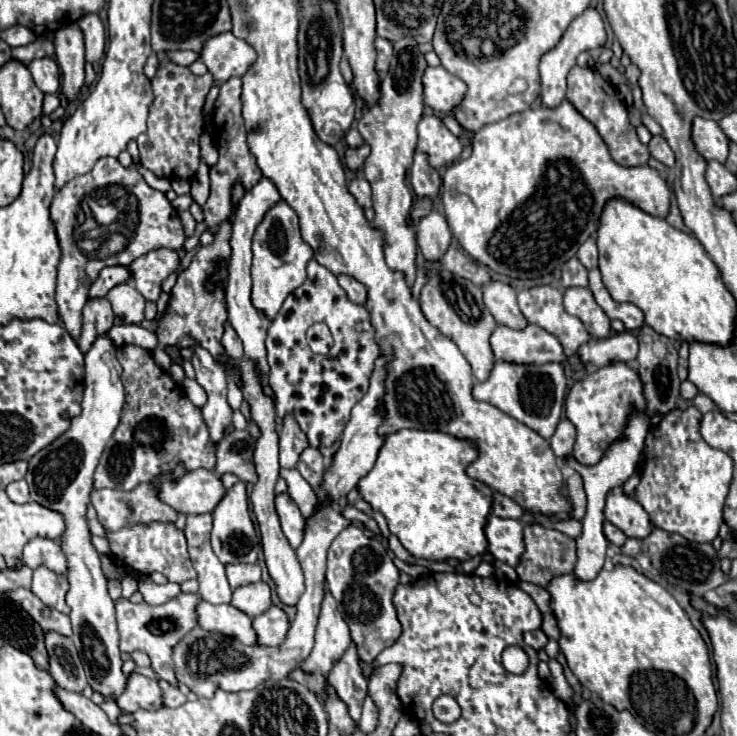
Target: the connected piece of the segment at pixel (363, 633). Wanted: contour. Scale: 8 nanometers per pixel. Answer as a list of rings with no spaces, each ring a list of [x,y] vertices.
[[[356,526],[344,528],[328,550],[326,582],[338,602],[338,610],[350,628],[352,642],[358,648],[358,658],[372,662],[376,654],[396,642],[400,636],[400,622],[392,606],[392,594],[398,586],[398,568],[384,546],[368,546],[370,538]]]

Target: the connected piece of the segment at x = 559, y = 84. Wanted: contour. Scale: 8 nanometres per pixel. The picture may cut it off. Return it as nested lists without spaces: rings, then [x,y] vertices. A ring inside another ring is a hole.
[[[586,8],[578,18],[572,20],[572,24],[564,32],[562,40],[550,52],[546,52],[540,60],[542,102],[544,102],[544,106],[558,106],[564,100],[564,96],[566,96],[566,76],[568,76],[570,68],[576,64],[576,56],[580,52],[586,52],[586,50],[602,48],[604,44],[606,44],[606,30],[604,30],[602,16],[598,14],[596,8]]]

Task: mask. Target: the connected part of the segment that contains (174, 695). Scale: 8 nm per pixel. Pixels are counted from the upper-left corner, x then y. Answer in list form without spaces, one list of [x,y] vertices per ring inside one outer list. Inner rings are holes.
[[[156,678],[160,690],[162,690],[162,704],[168,706],[168,708],[178,708],[186,702],[186,696],[176,688],[176,686],[170,686],[166,680],[162,678]]]

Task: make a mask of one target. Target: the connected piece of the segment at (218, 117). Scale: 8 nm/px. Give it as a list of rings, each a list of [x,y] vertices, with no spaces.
[[[230,78],[220,86],[220,94],[216,98],[216,110],[214,110],[214,138],[218,144],[218,162],[209,171],[210,194],[205,205],[202,206],[204,221],[208,231],[215,234],[218,226],[233,215],[231,189],[236,184],[242,186],[254,186],[262,174],[256,166],[256,158],[252,158],[248,144],[246,144],[246,128],[242,120],[242,80]]]

